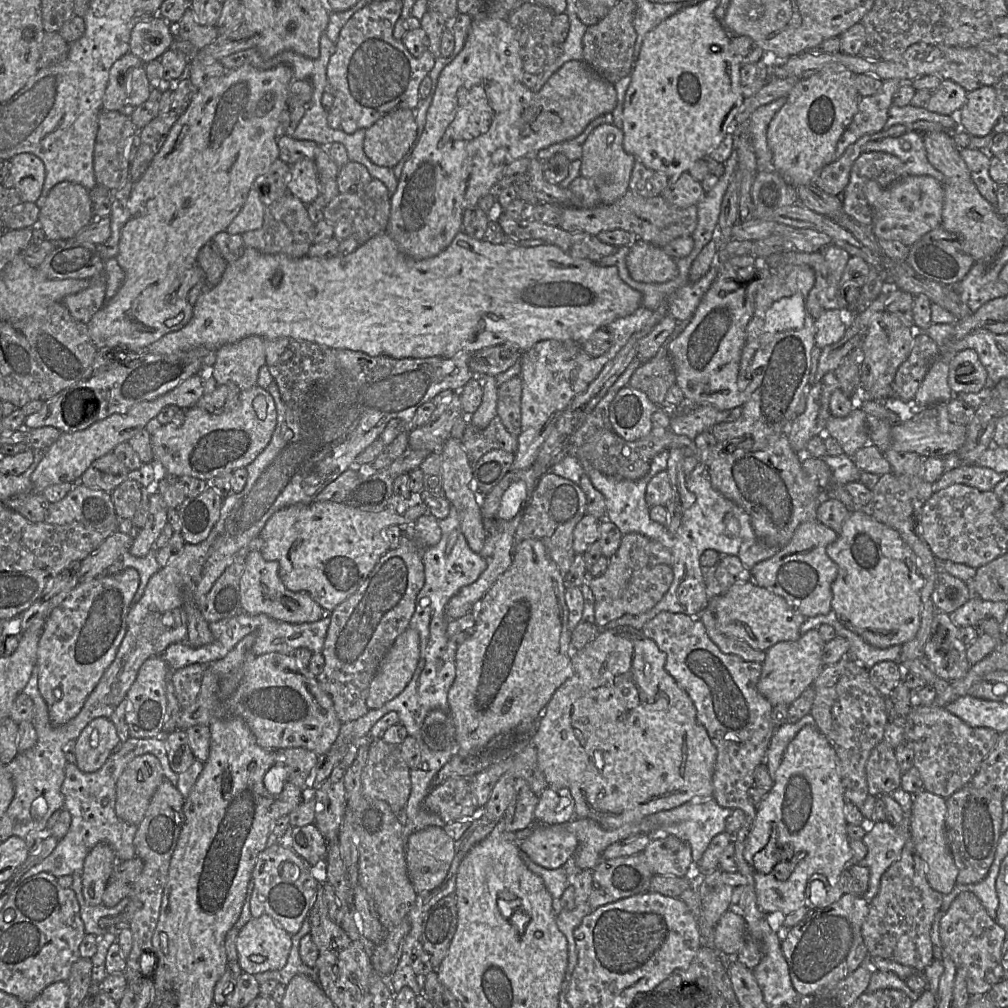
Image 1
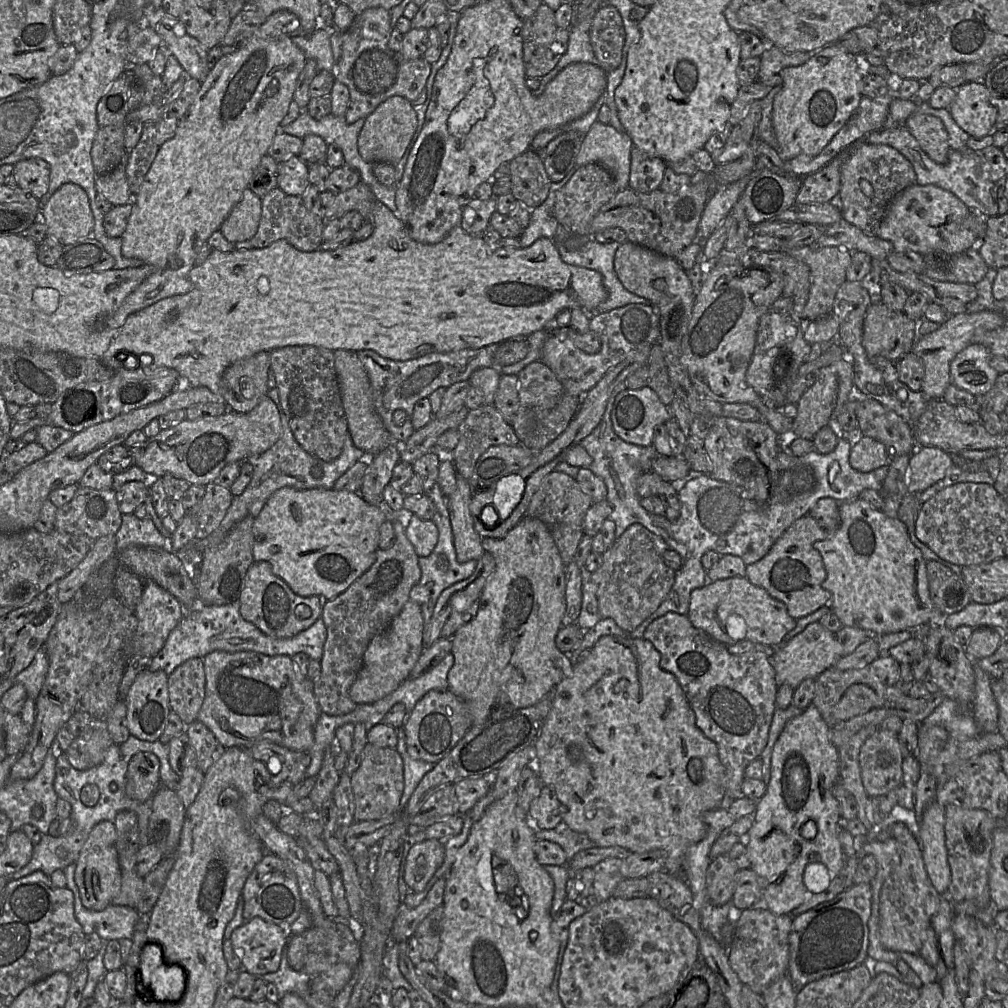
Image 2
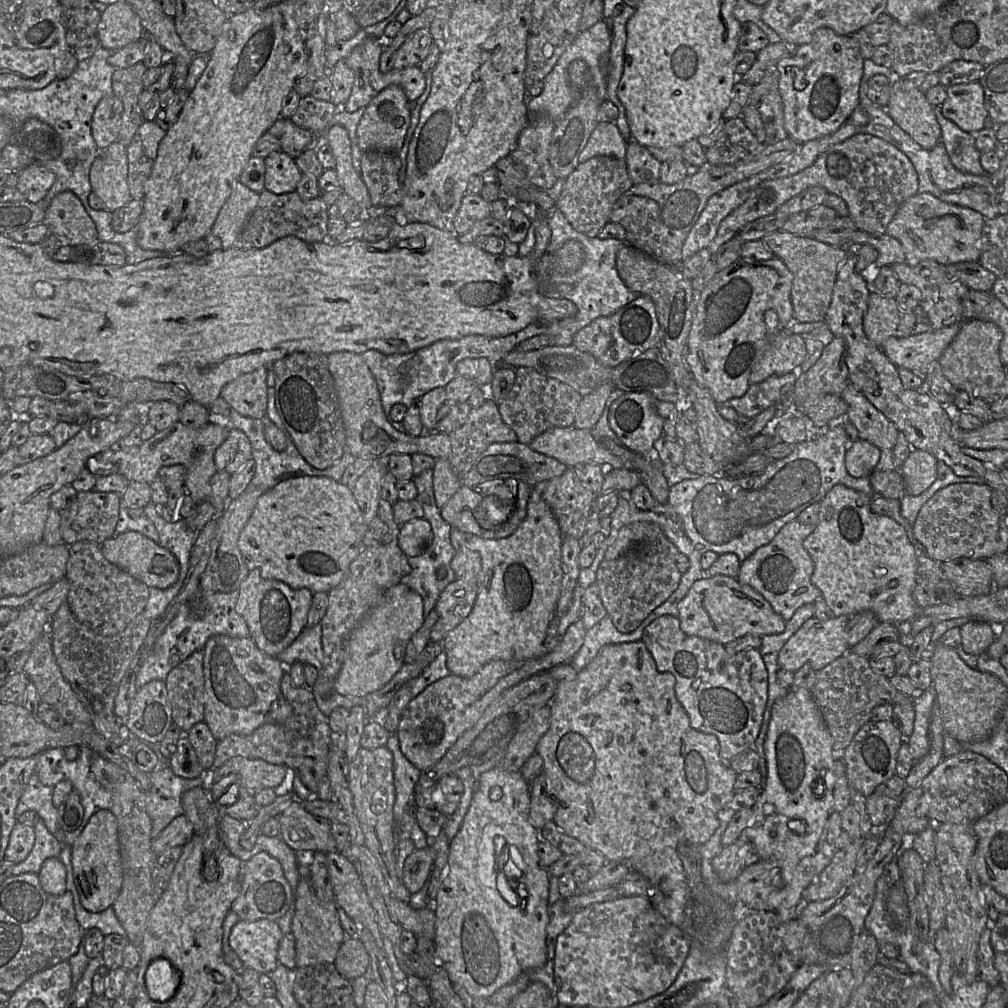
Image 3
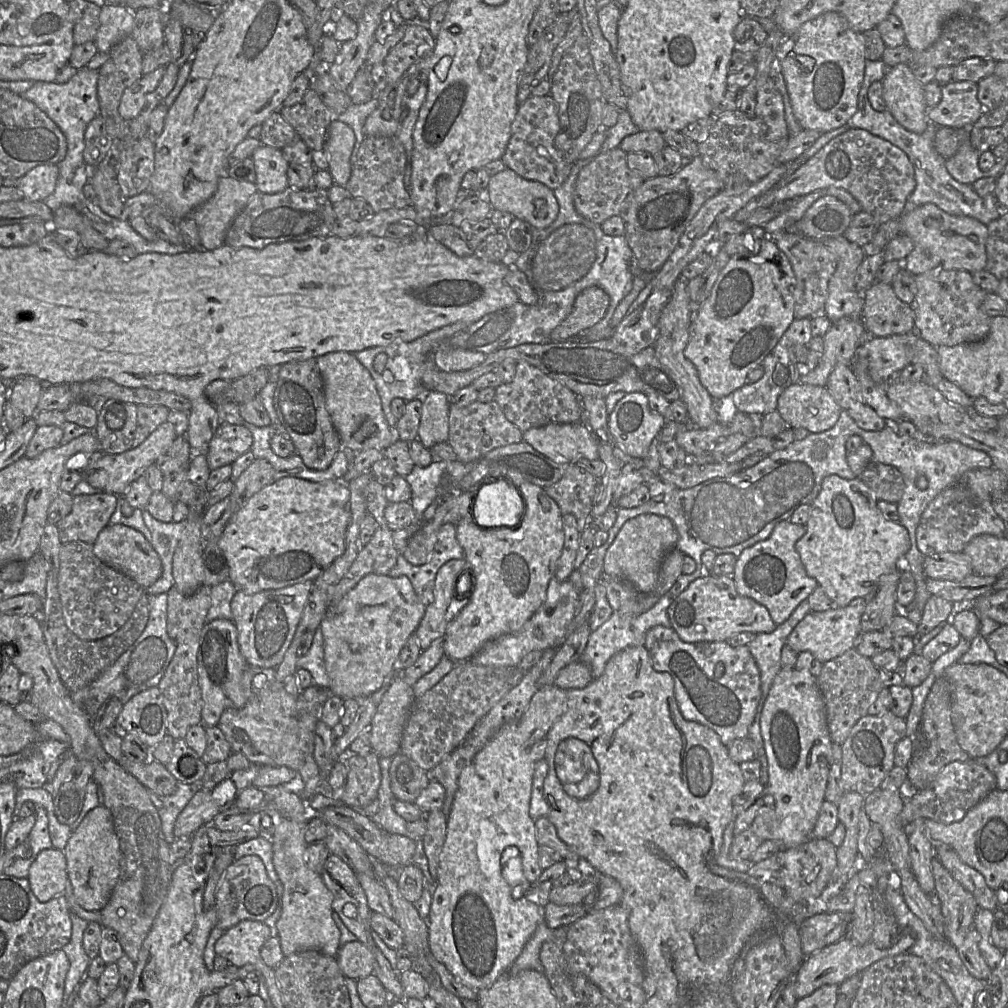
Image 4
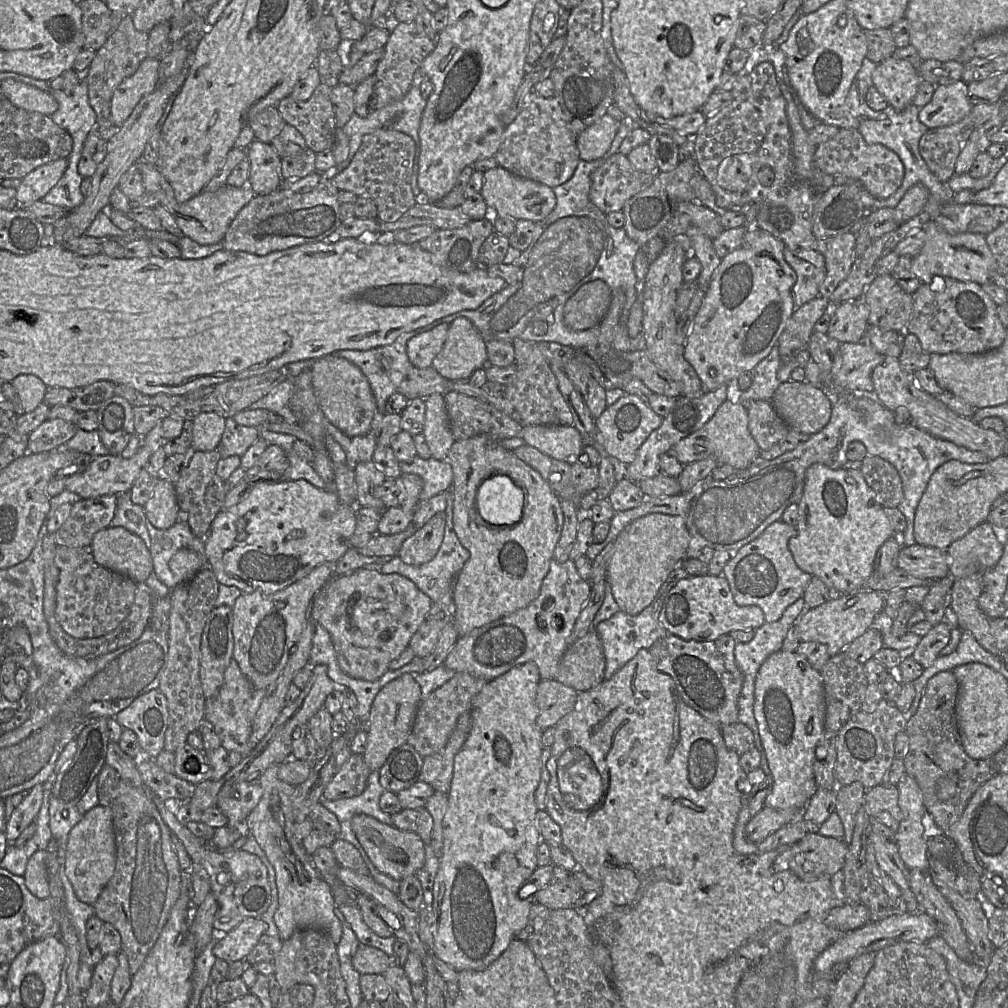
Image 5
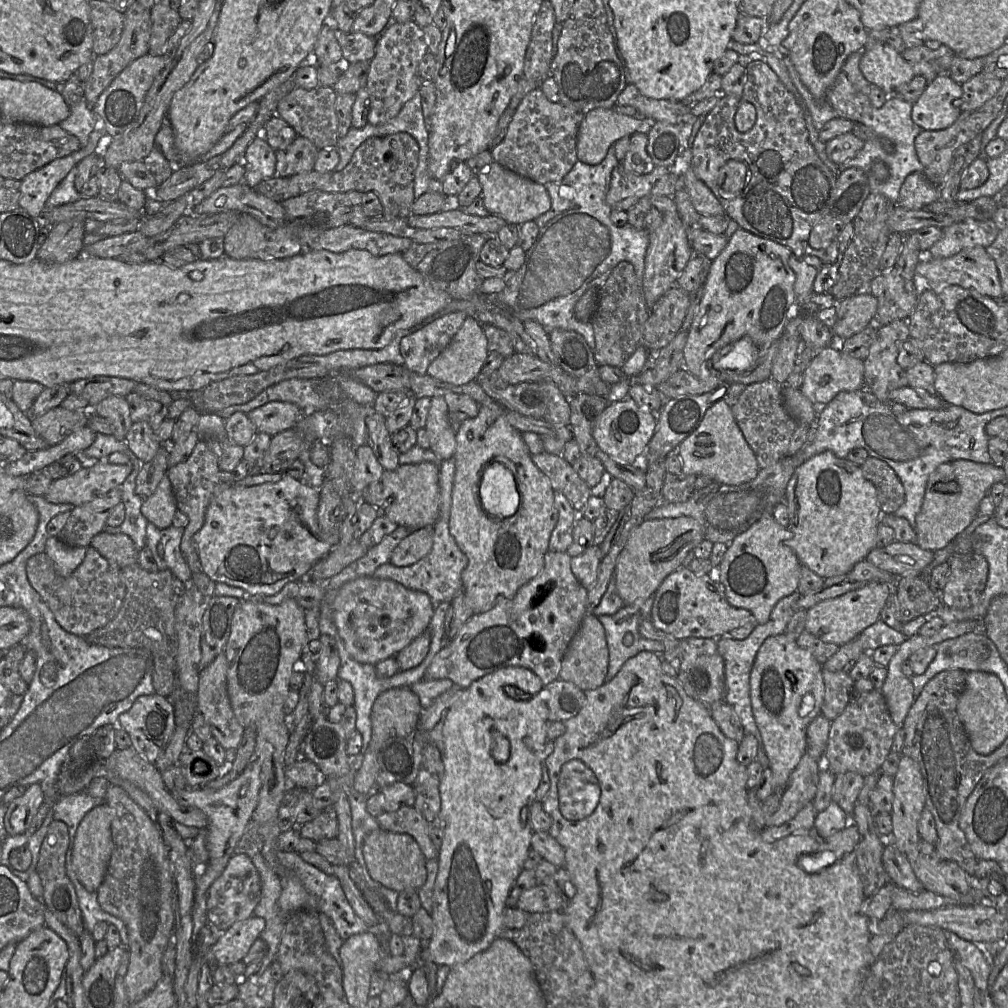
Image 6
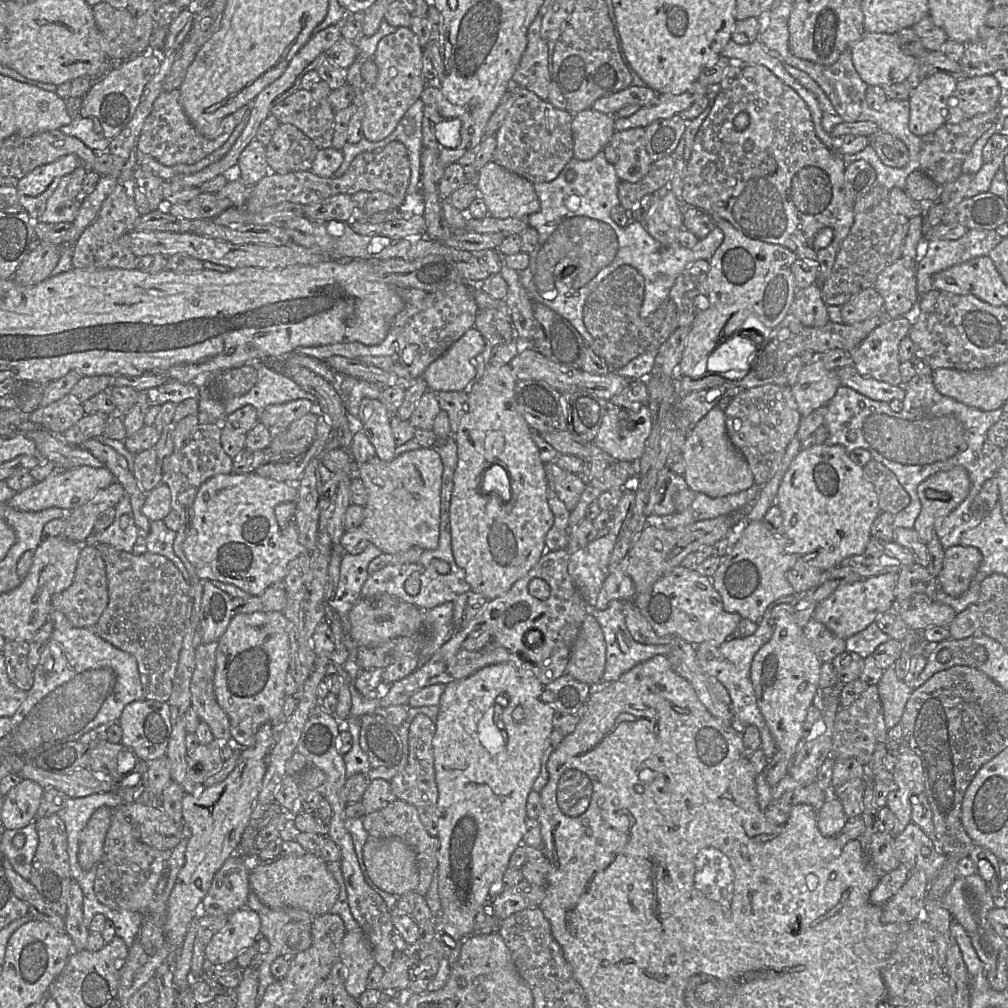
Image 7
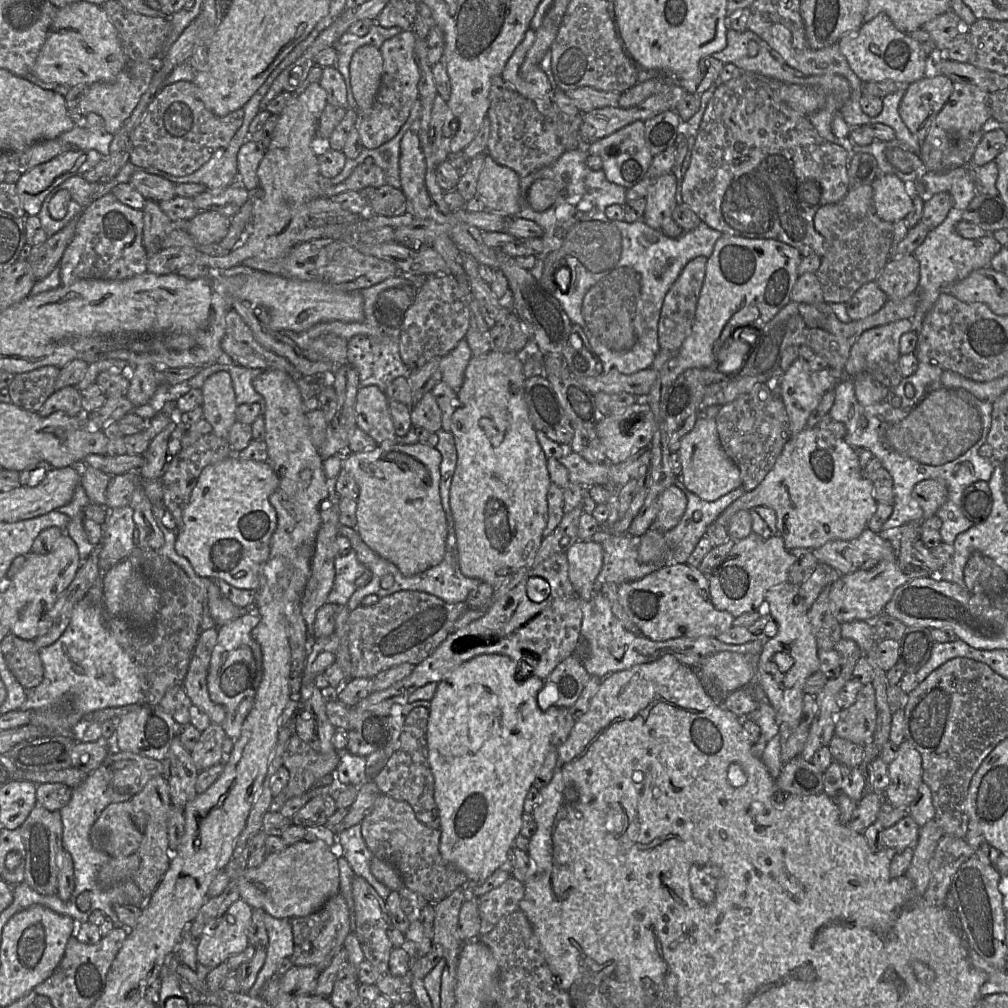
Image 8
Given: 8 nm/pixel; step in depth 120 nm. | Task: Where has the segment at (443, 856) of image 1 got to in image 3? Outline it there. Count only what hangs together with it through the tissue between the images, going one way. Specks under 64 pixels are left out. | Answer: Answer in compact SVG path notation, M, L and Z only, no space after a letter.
M429 847L414 850L405 860L402 883L410 894L416 894L423 888L433 863L434 851Z

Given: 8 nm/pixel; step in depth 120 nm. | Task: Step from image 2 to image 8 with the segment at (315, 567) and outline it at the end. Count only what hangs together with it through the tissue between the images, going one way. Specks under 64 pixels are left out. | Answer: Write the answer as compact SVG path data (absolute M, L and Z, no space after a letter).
M236 454L206 466L193 488L183 511L183 526L176 534L175 551L185 557L195 573L210 579L222 579L228 584L257 591L259 572L270 554L271 537L277 527L277 514L269 497L279 486L279 478L270 463L242 460Z

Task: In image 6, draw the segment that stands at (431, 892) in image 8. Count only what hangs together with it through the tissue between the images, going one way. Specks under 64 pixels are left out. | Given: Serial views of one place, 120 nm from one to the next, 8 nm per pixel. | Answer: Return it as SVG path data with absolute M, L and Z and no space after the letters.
M402 806L396 811L383 812L375 818L383 830L411 835L419 844L426 860L438 858L439 849L429 836L427 821L415 807Z

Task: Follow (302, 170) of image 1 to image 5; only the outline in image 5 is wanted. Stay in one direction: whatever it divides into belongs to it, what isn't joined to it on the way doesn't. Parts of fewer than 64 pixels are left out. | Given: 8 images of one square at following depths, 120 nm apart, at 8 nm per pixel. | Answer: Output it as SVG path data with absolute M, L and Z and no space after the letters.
M254 139L245 149L250 162L249 186L256 195L265 195L281 187L281 157L270 143Z

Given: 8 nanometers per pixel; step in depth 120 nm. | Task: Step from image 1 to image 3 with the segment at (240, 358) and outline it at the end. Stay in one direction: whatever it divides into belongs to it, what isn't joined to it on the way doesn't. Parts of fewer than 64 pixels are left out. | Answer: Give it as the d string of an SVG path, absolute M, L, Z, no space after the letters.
M261 366L253 372L240 375L222 388L220 397L239 414L263 419L267 411L269 367Z

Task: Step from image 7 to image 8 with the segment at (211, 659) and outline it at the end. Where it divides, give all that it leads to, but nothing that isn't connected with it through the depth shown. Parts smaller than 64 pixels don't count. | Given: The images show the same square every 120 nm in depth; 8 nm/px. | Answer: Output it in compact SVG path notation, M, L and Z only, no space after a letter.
M217 628L200 632L182 686L192 703L206 713L212 723L221 725L225 710L210 699L207 688L207 674L217 638Z

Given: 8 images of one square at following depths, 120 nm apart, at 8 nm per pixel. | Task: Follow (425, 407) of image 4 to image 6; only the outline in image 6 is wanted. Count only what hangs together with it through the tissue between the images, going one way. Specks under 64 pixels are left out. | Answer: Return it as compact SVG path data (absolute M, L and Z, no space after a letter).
M443 396L431 398L431 406L425 425L430 449L441 459L454 456L456 440L448 416L448 406Z

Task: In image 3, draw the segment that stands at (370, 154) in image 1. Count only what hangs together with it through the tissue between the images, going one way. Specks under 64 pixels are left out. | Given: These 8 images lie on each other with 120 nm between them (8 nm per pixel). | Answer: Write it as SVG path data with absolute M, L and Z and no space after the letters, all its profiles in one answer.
M390 85L374 97L366 107L357 127L360 149L398 153L403 147L411 121L411 109L414 103L408 101L404 90L397 85Z

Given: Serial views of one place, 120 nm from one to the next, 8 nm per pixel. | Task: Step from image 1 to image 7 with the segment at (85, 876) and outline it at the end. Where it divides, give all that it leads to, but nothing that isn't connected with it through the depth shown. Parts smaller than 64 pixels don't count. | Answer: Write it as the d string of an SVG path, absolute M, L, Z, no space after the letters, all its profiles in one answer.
M108 806L98 808L80 835L78 861L85 871L95 867L103 856L104 842L114 810Z

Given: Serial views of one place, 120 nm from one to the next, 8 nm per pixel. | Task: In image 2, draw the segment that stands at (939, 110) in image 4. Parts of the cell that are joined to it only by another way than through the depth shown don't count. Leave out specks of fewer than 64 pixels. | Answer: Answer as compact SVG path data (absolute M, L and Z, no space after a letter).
M966 82L956 90L956 98L948 108L955 122L971 137L993 133L997 109L990 103L985 84Z

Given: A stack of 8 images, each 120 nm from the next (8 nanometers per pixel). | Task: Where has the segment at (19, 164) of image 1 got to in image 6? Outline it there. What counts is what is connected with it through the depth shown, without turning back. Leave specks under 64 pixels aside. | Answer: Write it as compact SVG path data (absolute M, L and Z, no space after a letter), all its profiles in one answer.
M101 123L96 125L85 147L27 174L21 180L19 187L19 207L30 216L41 218L46 208L46 201L53 190L84 157L96 153L96 147L104 133Z

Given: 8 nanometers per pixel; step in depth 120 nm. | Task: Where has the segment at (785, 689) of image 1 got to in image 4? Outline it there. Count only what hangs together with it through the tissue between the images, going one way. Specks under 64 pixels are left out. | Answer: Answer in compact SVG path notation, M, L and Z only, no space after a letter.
M859 597L849 605L832 607L823 612L810 611L793 629L786 644L796 653L808 651L821 663L826 663L855 647L860 637L860 621L865 610L866 601Z

